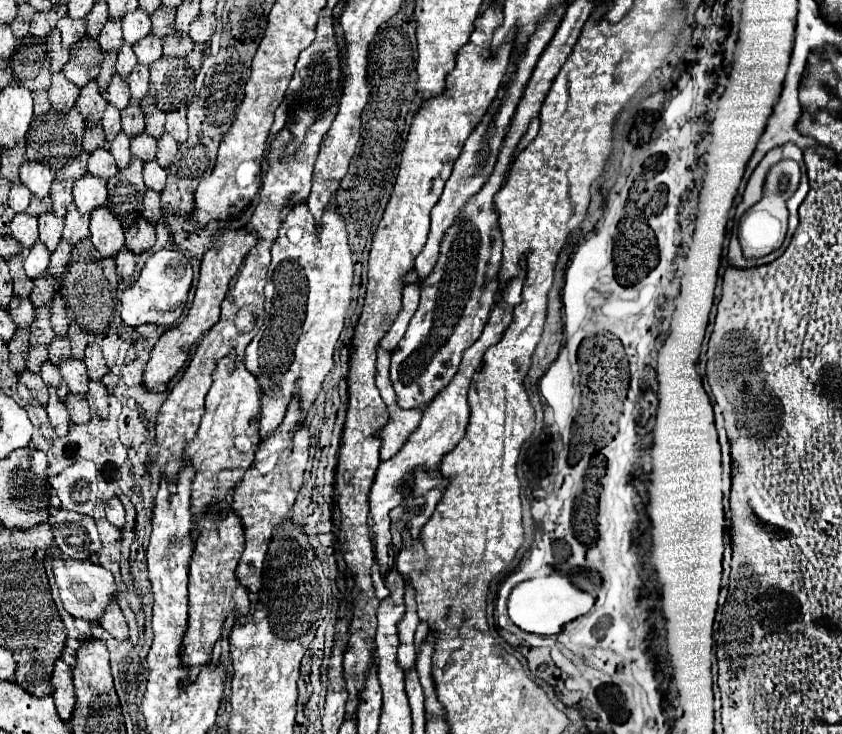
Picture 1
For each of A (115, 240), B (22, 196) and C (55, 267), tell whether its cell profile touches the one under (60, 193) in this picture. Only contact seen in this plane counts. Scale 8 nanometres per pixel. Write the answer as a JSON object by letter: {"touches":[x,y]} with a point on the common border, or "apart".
{"A":"apart","B":"apart","C":"apart"}

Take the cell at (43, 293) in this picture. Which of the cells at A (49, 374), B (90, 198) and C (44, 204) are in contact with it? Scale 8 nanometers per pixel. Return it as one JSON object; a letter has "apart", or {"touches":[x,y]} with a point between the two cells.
{"A":"apart","B":"apart","C":"apart"}

